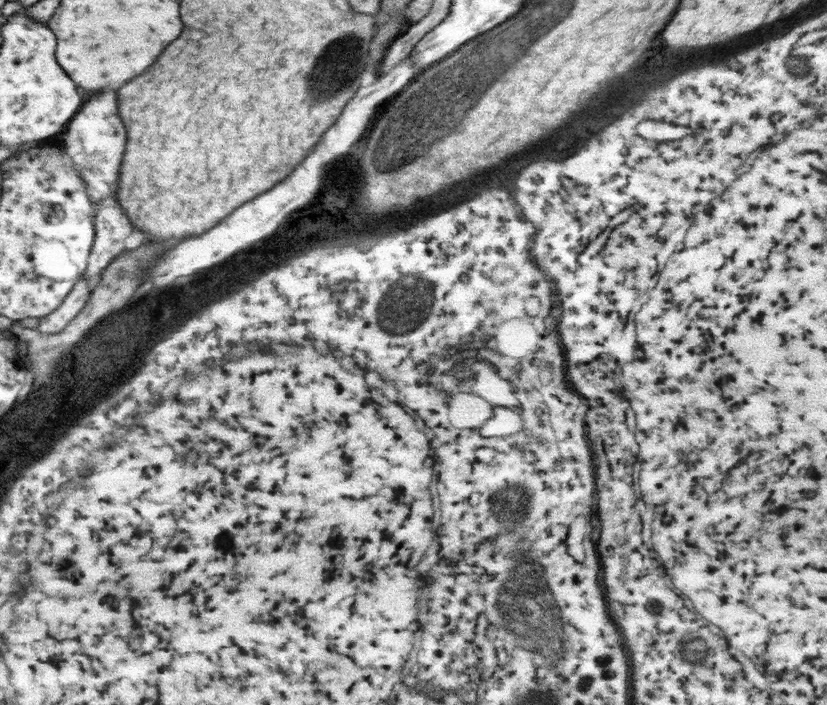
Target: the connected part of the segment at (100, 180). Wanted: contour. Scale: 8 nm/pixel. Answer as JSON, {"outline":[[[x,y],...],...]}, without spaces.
{"outline":[[[108,90],[106,94],[102,92],[94,96],[82,108],[82,112],[76,116],[76,119],[72,120],[62,140],[66,145],[66,152],[73,158],[79,172],[86,179],[92,200],[98,202],[104,198],[118,198],[116,190],[120,184],[120,170],[122,170],[126,146],[128,146],[128,136],[126,136],[124,118],[118,114],[116,92]]]}

